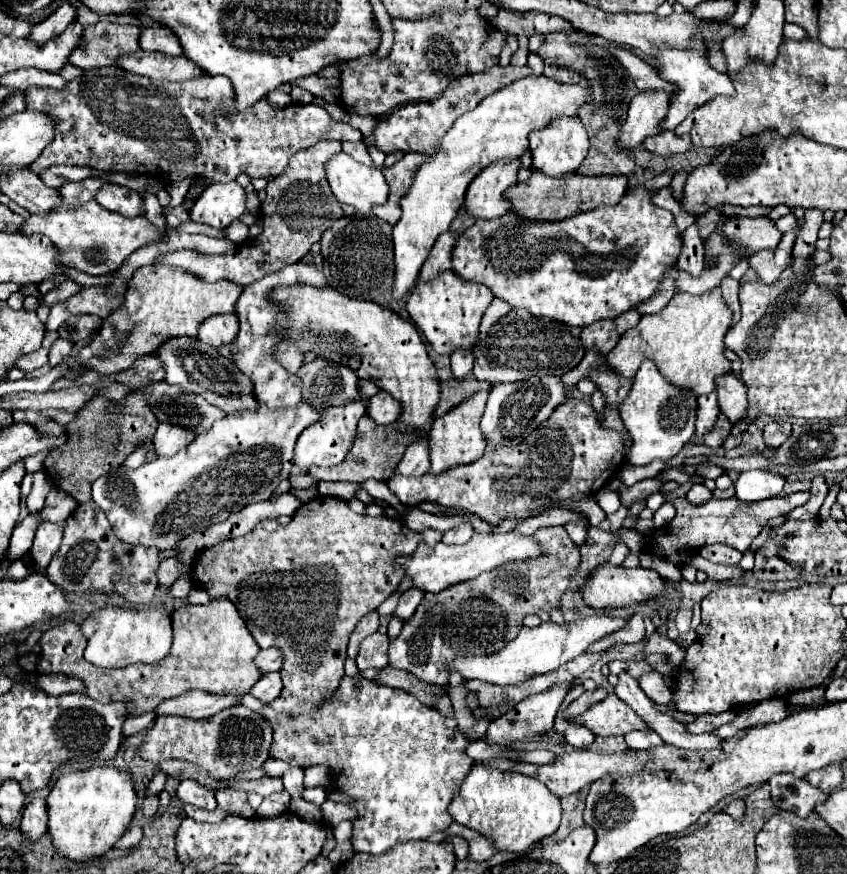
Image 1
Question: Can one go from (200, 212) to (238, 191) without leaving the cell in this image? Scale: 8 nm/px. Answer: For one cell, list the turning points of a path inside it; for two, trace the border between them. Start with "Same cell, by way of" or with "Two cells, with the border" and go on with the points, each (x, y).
Same cell, by way of (200, 207), (215, 206)

